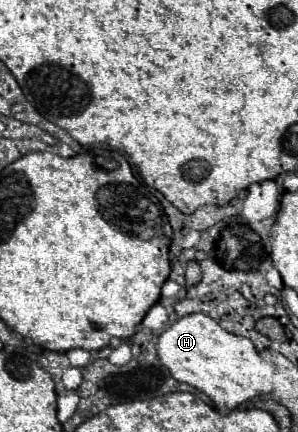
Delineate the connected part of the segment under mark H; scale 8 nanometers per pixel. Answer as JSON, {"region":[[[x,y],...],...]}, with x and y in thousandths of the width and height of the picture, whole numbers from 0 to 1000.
{"region":[[[678,722],[597,736],[530,778],[530,833],[591,880],[658,894],[705,917],[718,942],[745,956],[852,917],[906,912],[926,861],[926,847],[886,833],[832,782],[758,769],[718,736]]]}

